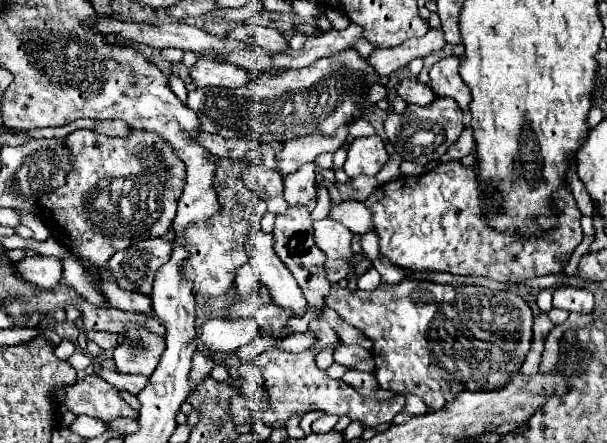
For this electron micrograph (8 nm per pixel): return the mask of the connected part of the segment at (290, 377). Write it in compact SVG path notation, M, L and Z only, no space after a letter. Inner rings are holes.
M263 351L257 359L261 365L261 375L265 381L265 393L261 399L247 399L245 395L235 395L231 399L231 417L235 425L241 425L245 421L251 423L251 419L261 419L269 427L283 427L287 419L293 413L303 415L305 411L323 409L325 413L333 415L349 415L353 421L365 423L365 427L375 427L379 423L391 423L393 417L403 409L405 397L395 395L389 401L379 399L365 399L355 389L351 389L341 379L331 379L325 371L321 371L315 365L315 353L303 351L303 353L283 353L283 351Z

